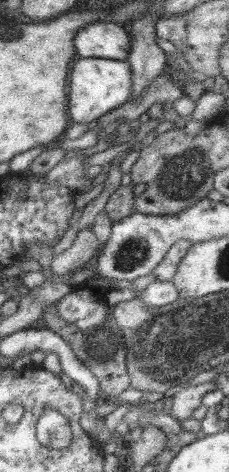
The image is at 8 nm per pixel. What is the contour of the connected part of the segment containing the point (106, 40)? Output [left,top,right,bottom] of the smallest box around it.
[73,20,129,61]

